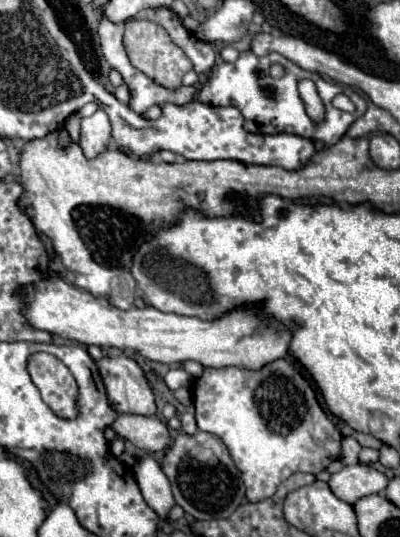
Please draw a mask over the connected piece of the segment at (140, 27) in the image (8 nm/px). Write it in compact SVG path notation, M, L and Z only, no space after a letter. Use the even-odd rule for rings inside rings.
M130 20L124 30L124 48L134 68L138 68L140 72L150 76L156 84L162 84L164 88L172 90L180 88L184 74L192 70L192 64L188 56L182 52L182 48L178 48L170 40L168 32L160 24L154 24L152 20Z

